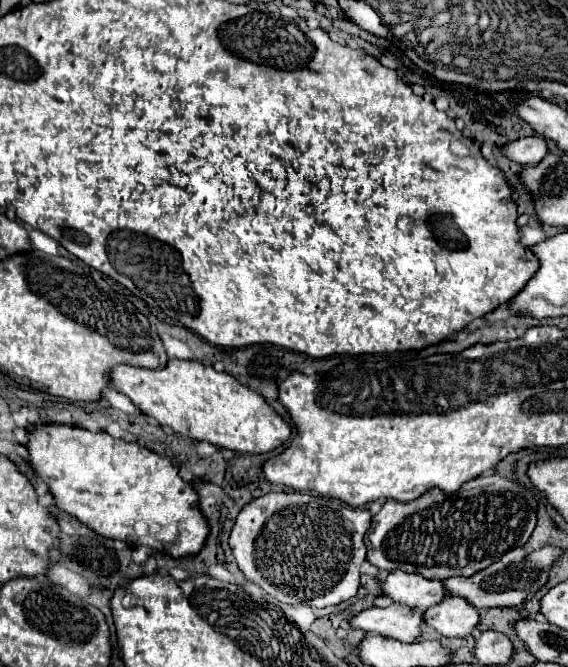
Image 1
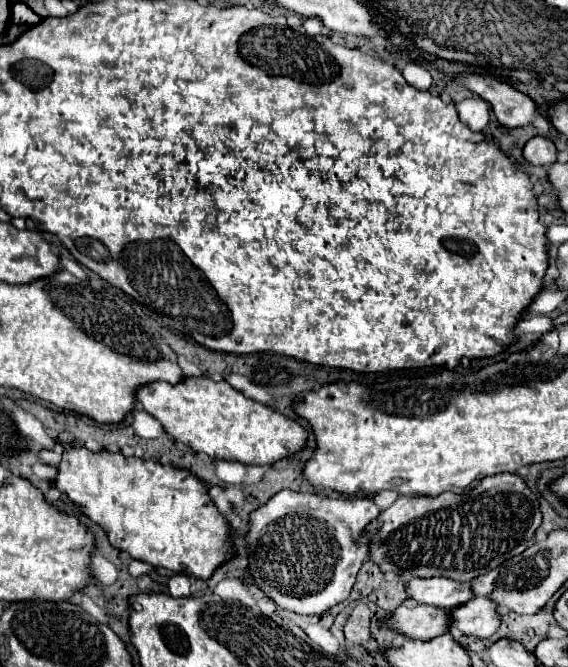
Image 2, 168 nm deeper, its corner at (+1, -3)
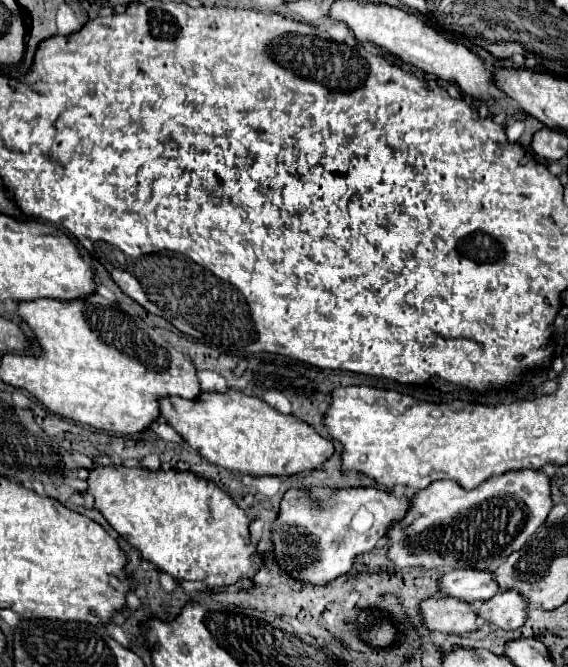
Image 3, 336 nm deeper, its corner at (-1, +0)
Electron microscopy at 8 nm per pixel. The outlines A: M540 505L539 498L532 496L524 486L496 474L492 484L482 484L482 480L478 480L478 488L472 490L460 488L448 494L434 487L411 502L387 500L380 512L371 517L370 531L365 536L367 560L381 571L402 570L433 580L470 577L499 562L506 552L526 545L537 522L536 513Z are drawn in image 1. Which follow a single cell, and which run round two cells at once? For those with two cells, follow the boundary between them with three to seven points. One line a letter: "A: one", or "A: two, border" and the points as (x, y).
A: one

